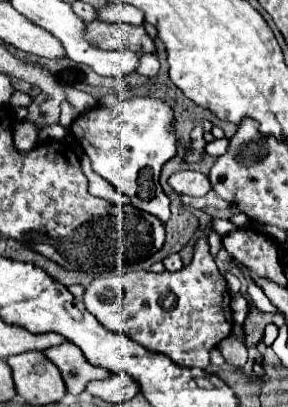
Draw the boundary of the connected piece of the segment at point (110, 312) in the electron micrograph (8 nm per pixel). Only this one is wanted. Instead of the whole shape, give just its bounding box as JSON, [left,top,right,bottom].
[84,237,232,369]

